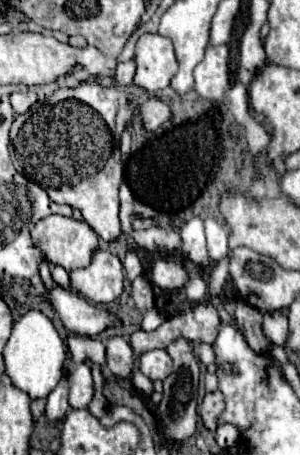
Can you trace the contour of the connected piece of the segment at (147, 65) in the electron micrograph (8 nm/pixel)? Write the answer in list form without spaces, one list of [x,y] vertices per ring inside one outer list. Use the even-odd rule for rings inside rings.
[[[142,34],[138,44],[136,44],[136,76],[134,82],[138,86],[142,86],[144,90],[156,94],[158,90],[164,90],[170,84],[170,78],[176,74],[178,70],[178,62],[174,58],[174,50],[172,50],[172,42],[160,34]]]

